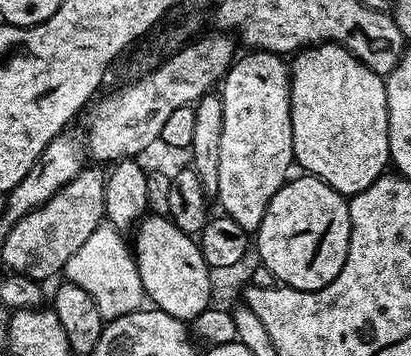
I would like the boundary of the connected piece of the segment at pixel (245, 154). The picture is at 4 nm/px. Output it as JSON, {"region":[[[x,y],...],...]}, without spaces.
{"region":[[[248,50],[228,66],[221,80],[224,124],[218,166],[217,200],[227,215],[248,233],[258,232],[269,201],[292,174],[291,72],[284,56]]]}

